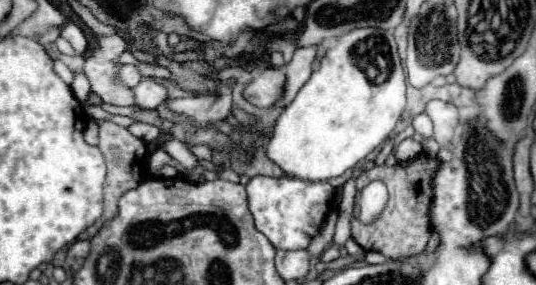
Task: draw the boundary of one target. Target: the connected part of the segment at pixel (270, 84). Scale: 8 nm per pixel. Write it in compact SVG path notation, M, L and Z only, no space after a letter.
M265 68L255 76L253 82L247 84L243 94L251 104L255 104L259 108L273 108L283 96L283 86L285 86L283 70Z

